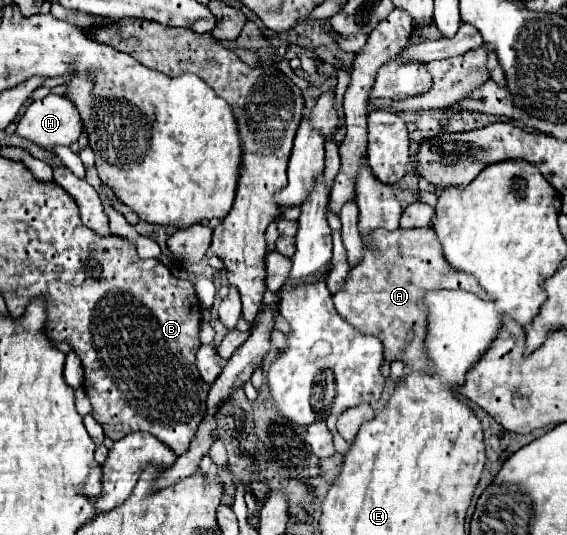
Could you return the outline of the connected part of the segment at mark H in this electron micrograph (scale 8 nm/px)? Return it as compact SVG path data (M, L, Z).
M48 93L44 99L38 99L38 101L32 101L26 109L26 113L22 115L20 123L18 123L18 131L16 131L18 137L46 149L48 153L56 155L54 147L58 145L64 145L64 147L70 147L78 141L78 137L82 135L82 121L80 121L80 115L76 113L76 107L72 105L72 101L68 101L66 97L62 95L56 95L56 93Z

